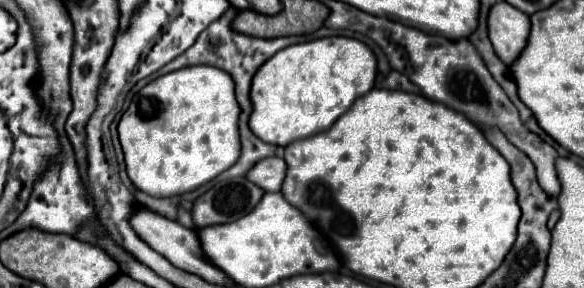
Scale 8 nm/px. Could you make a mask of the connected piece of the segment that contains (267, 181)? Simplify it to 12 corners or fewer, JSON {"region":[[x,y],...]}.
{"region":[[260,160],[246,174],[266,192],[280,192],[286,162]]}

